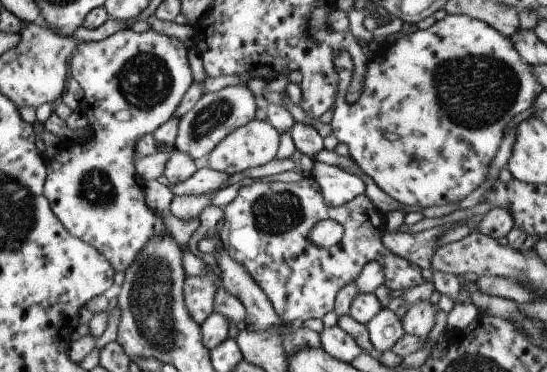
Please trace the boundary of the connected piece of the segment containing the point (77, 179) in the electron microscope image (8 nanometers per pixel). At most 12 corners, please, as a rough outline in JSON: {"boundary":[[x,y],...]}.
{"boundary":[[152,29],[81,42],[90,145],[46,160],[65,231],[125,273],[153,238],[133,156],[193,85]]}

